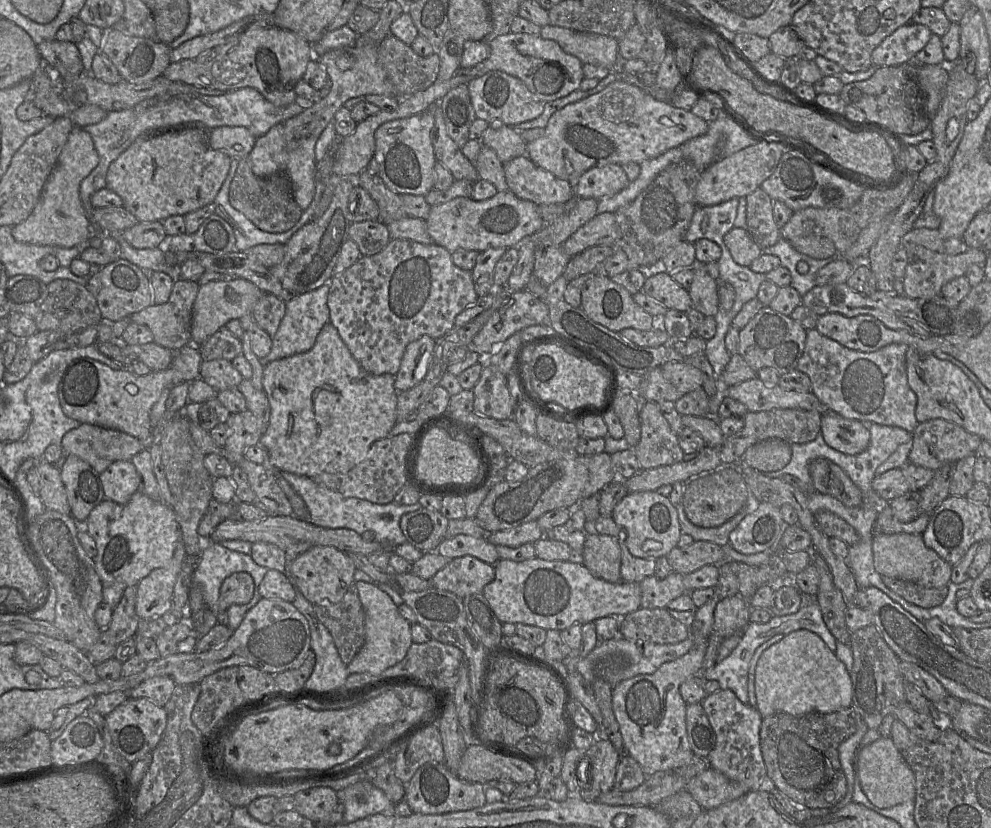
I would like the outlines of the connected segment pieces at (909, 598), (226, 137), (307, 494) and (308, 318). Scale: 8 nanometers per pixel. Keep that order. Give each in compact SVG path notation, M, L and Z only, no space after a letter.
M882 576L887 588L907 602L922 608L933 608L944 602L949 592L947 586L925 587L907 580Z
M221 126L210 131L210 144L230 158L247 157L255 145L256 137L242 126Z
M271 466L274 477L283 477L289 482L294 491L304 500L309 510L309 522L323 528L346 528L363 534L366 531L375 533L375 541L388 547L396 546L407 542L400 528L400 518L408 513L420 509L422 506L417 502L410 505L401 505L392 501L387 504L376 504L368 500L355 497L348 497L339 492L335 492L316 483L312 478L285 472Z
M330 280L321 287L301 295L295 295L286 302L286 312L273 337L271 351L267 356L260 359L263 366L277 359L307 352L314 346L321 329L329 322L329 308L327 305L329 288Z

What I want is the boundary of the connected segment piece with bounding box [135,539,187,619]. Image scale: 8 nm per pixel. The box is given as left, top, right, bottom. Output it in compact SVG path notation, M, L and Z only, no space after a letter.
M181 539L169 565L154 569L137 584L135 609L140 619L161 617L172 609L177 577L187 559Z

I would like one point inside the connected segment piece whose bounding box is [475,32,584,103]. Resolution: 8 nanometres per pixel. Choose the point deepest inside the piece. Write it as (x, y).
(549, 73)

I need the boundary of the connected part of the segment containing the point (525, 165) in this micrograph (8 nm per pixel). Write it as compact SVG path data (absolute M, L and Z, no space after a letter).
M528 157L503 163L508 191L537 205L563 204L574 198L570 182L536 166Z

